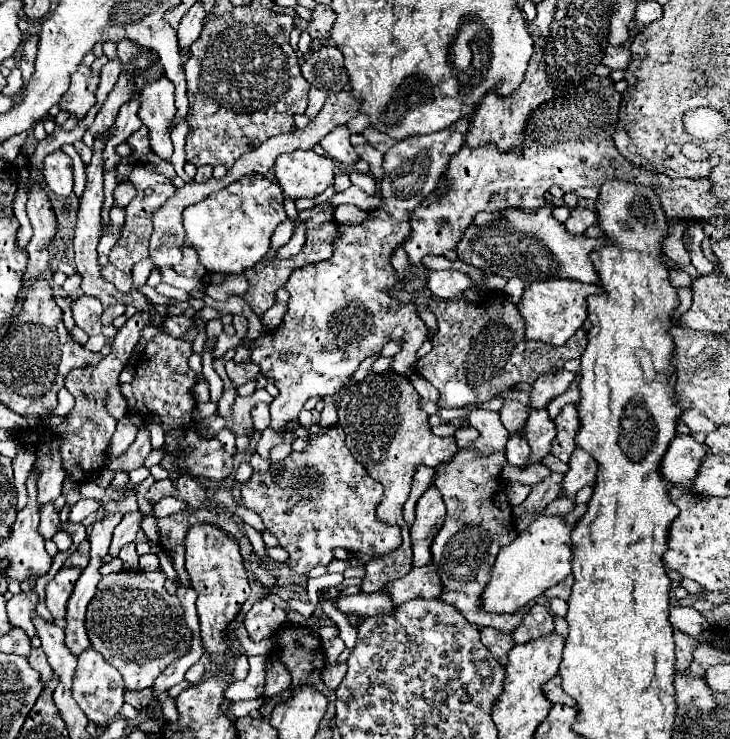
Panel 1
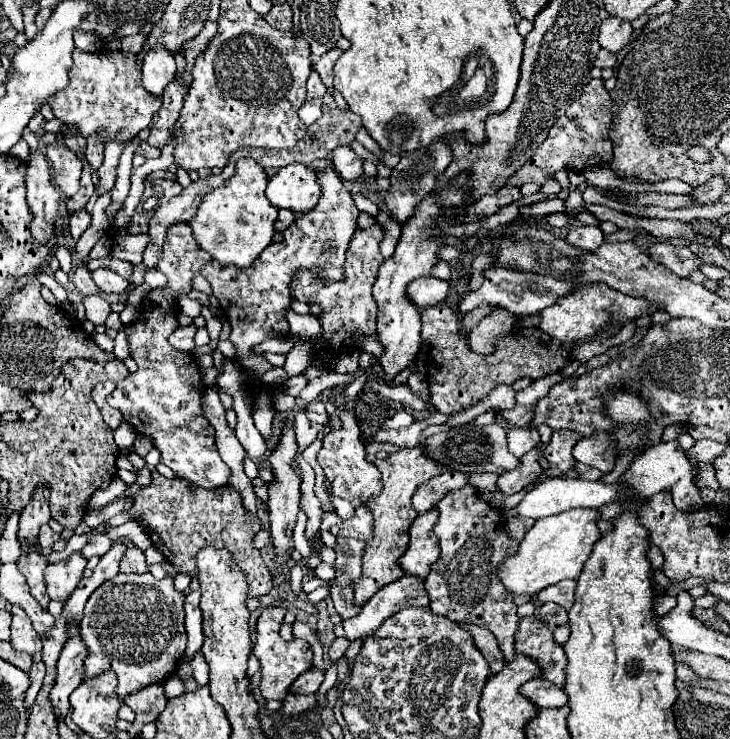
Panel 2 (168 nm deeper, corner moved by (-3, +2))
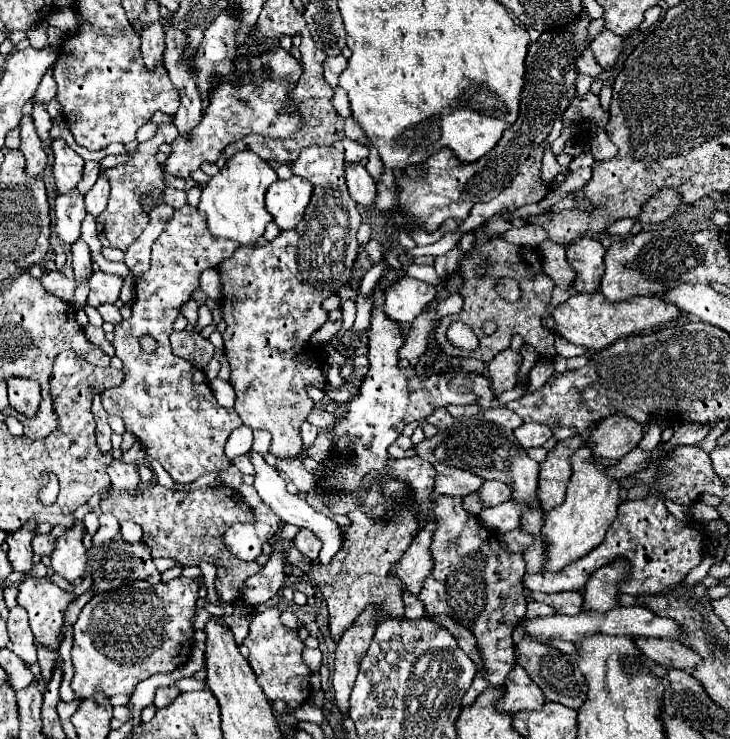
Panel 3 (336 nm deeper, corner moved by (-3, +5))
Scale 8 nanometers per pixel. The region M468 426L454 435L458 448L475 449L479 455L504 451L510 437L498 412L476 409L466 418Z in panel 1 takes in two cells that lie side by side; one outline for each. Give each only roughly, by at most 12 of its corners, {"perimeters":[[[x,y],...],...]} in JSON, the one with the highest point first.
{"perimeters":[[[476,409],[466,419],[479,432],[470,449],[505,450],[510,432],[498,412]],[[471,425],[454,435],[458,448],[470,449],[479,432]]]}

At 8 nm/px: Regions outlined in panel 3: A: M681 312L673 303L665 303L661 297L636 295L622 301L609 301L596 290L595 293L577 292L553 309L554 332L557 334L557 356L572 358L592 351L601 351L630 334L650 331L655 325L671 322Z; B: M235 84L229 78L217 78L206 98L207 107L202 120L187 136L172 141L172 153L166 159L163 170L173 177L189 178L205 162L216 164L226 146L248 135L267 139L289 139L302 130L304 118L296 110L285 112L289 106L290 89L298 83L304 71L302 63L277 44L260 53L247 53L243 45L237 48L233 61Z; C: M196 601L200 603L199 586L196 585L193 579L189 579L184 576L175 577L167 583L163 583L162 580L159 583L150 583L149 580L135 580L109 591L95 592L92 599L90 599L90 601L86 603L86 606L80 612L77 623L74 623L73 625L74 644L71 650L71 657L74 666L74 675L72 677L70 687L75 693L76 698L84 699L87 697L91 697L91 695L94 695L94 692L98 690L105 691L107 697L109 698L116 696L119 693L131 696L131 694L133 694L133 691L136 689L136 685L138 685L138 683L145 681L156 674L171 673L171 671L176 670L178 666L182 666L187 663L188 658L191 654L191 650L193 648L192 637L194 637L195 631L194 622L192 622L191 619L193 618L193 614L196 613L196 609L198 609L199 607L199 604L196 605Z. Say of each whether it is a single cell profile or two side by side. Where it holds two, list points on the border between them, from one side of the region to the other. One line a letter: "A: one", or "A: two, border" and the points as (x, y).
A: two, border (557, 335), (565, 337), (573, 344), (583, 346), (588, 351)
B: one
C: one

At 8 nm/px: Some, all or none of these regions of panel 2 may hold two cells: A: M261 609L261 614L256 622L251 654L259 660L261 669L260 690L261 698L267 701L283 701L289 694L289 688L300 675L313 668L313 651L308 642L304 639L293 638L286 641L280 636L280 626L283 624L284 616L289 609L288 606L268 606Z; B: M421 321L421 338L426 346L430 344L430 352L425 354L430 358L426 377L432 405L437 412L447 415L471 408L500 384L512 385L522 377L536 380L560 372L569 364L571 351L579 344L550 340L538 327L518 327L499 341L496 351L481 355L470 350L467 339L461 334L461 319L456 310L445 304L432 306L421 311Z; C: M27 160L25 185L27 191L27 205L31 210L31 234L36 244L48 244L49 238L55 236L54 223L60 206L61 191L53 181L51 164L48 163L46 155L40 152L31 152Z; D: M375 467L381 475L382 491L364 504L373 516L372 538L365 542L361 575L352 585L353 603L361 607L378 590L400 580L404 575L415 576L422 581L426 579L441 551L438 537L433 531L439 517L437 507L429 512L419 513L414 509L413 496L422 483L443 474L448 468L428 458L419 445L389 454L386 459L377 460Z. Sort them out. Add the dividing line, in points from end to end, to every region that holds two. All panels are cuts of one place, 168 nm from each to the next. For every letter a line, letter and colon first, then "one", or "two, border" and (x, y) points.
A: one
B: one
C: one
D: two, border (419, 513), (409, 525), (407, 547), (397, 560), (399, 567), (405, 574)

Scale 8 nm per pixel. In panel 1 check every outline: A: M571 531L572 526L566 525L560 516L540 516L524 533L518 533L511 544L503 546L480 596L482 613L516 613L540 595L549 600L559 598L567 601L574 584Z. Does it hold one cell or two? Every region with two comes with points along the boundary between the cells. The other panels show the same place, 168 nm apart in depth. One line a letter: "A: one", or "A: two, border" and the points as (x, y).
A: two, border (572, 573), (569, 573), (549, 587), (543, 594)

